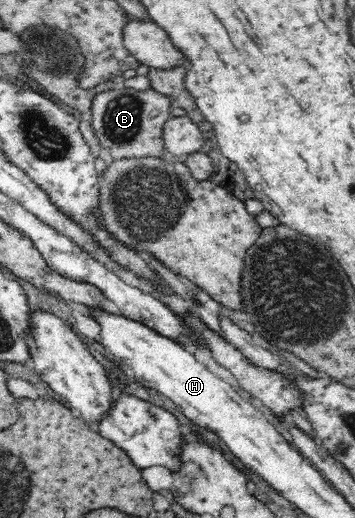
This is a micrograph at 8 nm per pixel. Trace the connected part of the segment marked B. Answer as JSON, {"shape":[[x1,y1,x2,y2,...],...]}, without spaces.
{"shape":[[118,86,99,92,92,99,91,112,93,132,99,144,108,149,113,159,134,157,163,157,163,126,171,118,174,104,166,95,150,88,138,89]]}

